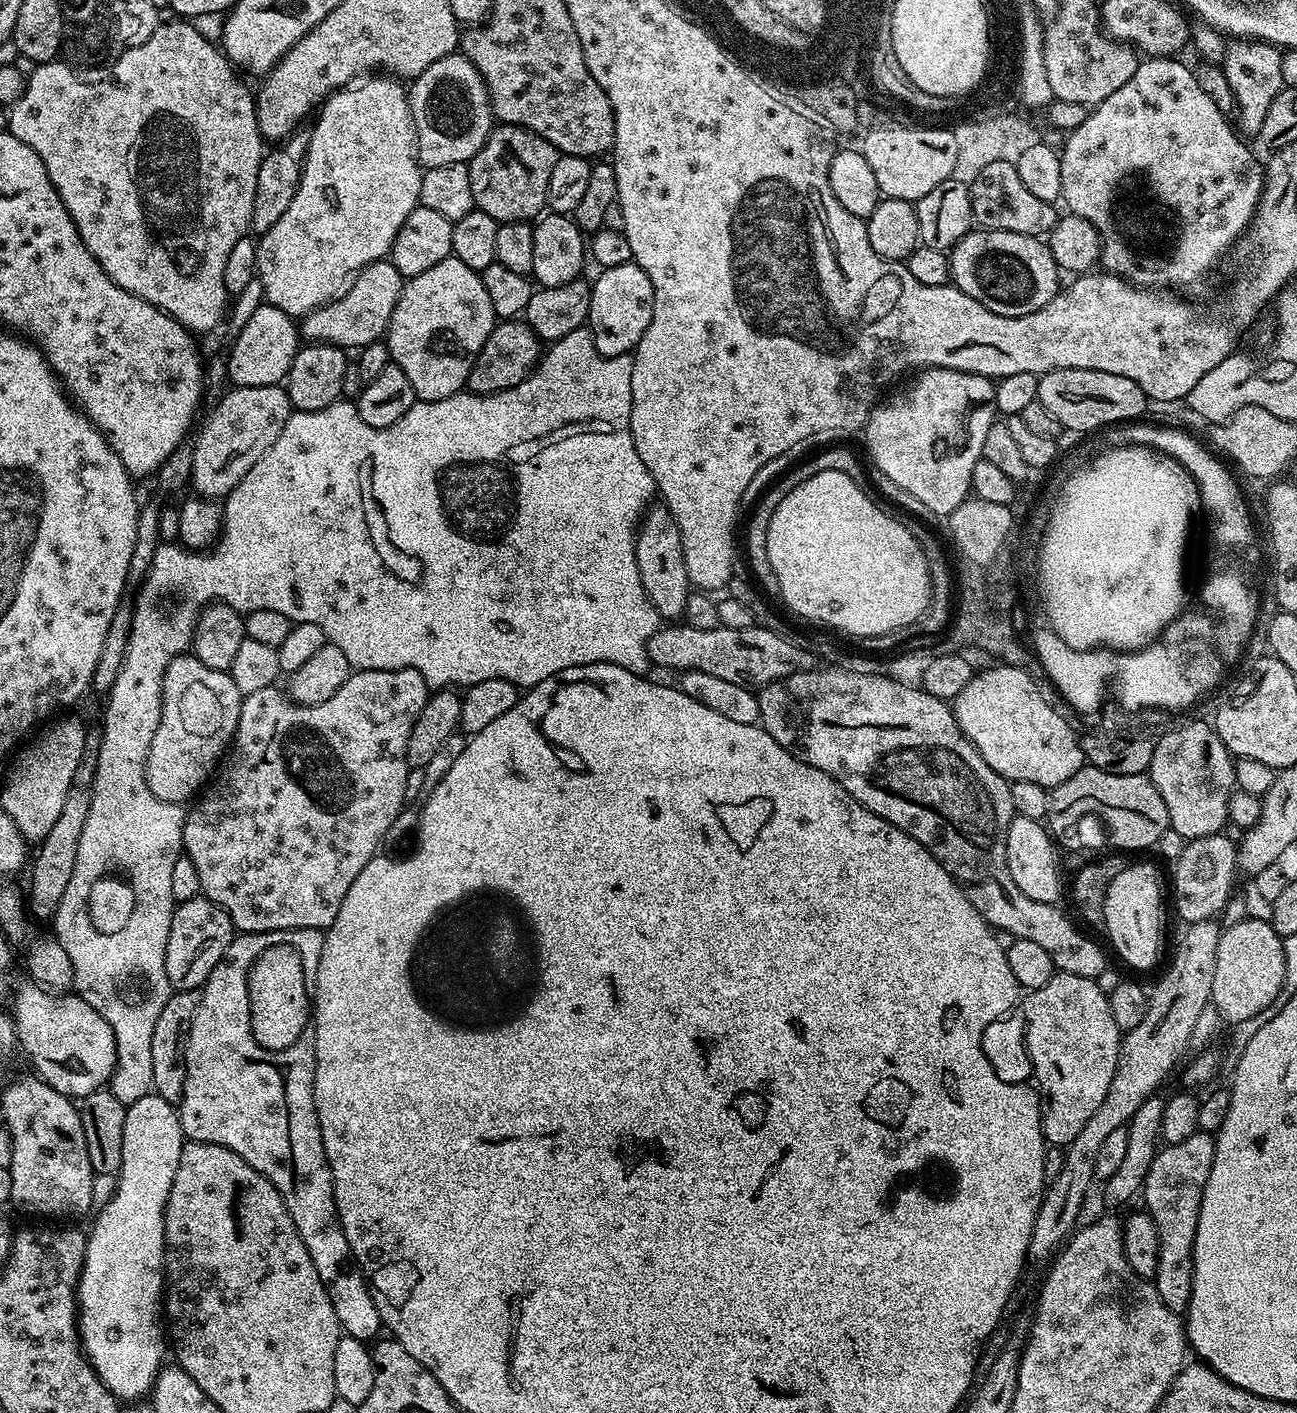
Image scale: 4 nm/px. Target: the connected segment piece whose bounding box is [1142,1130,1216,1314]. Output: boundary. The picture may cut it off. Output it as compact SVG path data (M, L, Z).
M1197 1130L1184 1142L1161 1147L1144 1179L1143 1207L1154 1218L1160 1235L1158 1270L1154 1283L1162 1302L1166 1302L1166 1306L1170 1306L1170 1310L1174 1310L1178 1314L1188 1311L1192 1293L1194 1238L1198 1230L1202 1194L1215 1153L1215 1139L1209 1133Z

